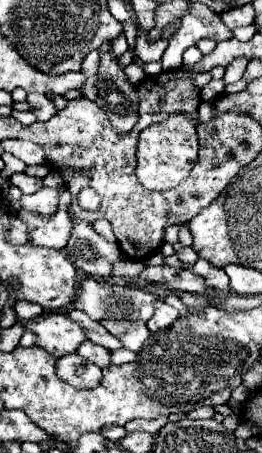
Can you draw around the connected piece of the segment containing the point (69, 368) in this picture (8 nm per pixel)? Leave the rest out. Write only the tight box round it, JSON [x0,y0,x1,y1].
[57,353,101,389]

